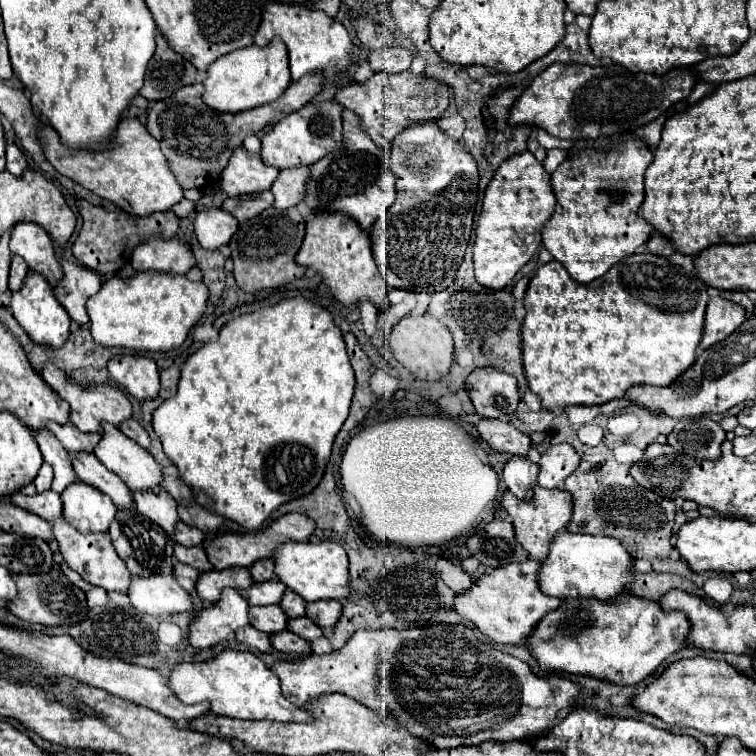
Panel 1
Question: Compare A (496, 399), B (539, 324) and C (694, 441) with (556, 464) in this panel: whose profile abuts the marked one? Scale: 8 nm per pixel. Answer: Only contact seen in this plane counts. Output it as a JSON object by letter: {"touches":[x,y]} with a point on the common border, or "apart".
{"A":"apart","B":"apart","C":"apart"}

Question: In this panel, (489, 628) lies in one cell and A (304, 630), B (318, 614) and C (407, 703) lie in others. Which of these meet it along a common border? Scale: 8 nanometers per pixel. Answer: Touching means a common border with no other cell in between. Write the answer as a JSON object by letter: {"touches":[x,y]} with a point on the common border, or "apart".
{"A":"apart","B":"apart","C":{"touches":[473,627]}}

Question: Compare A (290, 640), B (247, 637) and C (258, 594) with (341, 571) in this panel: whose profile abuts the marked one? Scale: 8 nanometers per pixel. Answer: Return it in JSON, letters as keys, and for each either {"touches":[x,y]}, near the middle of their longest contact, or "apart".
{"A":"apart","B":"apart","C":{"touches":[282,582]}}

